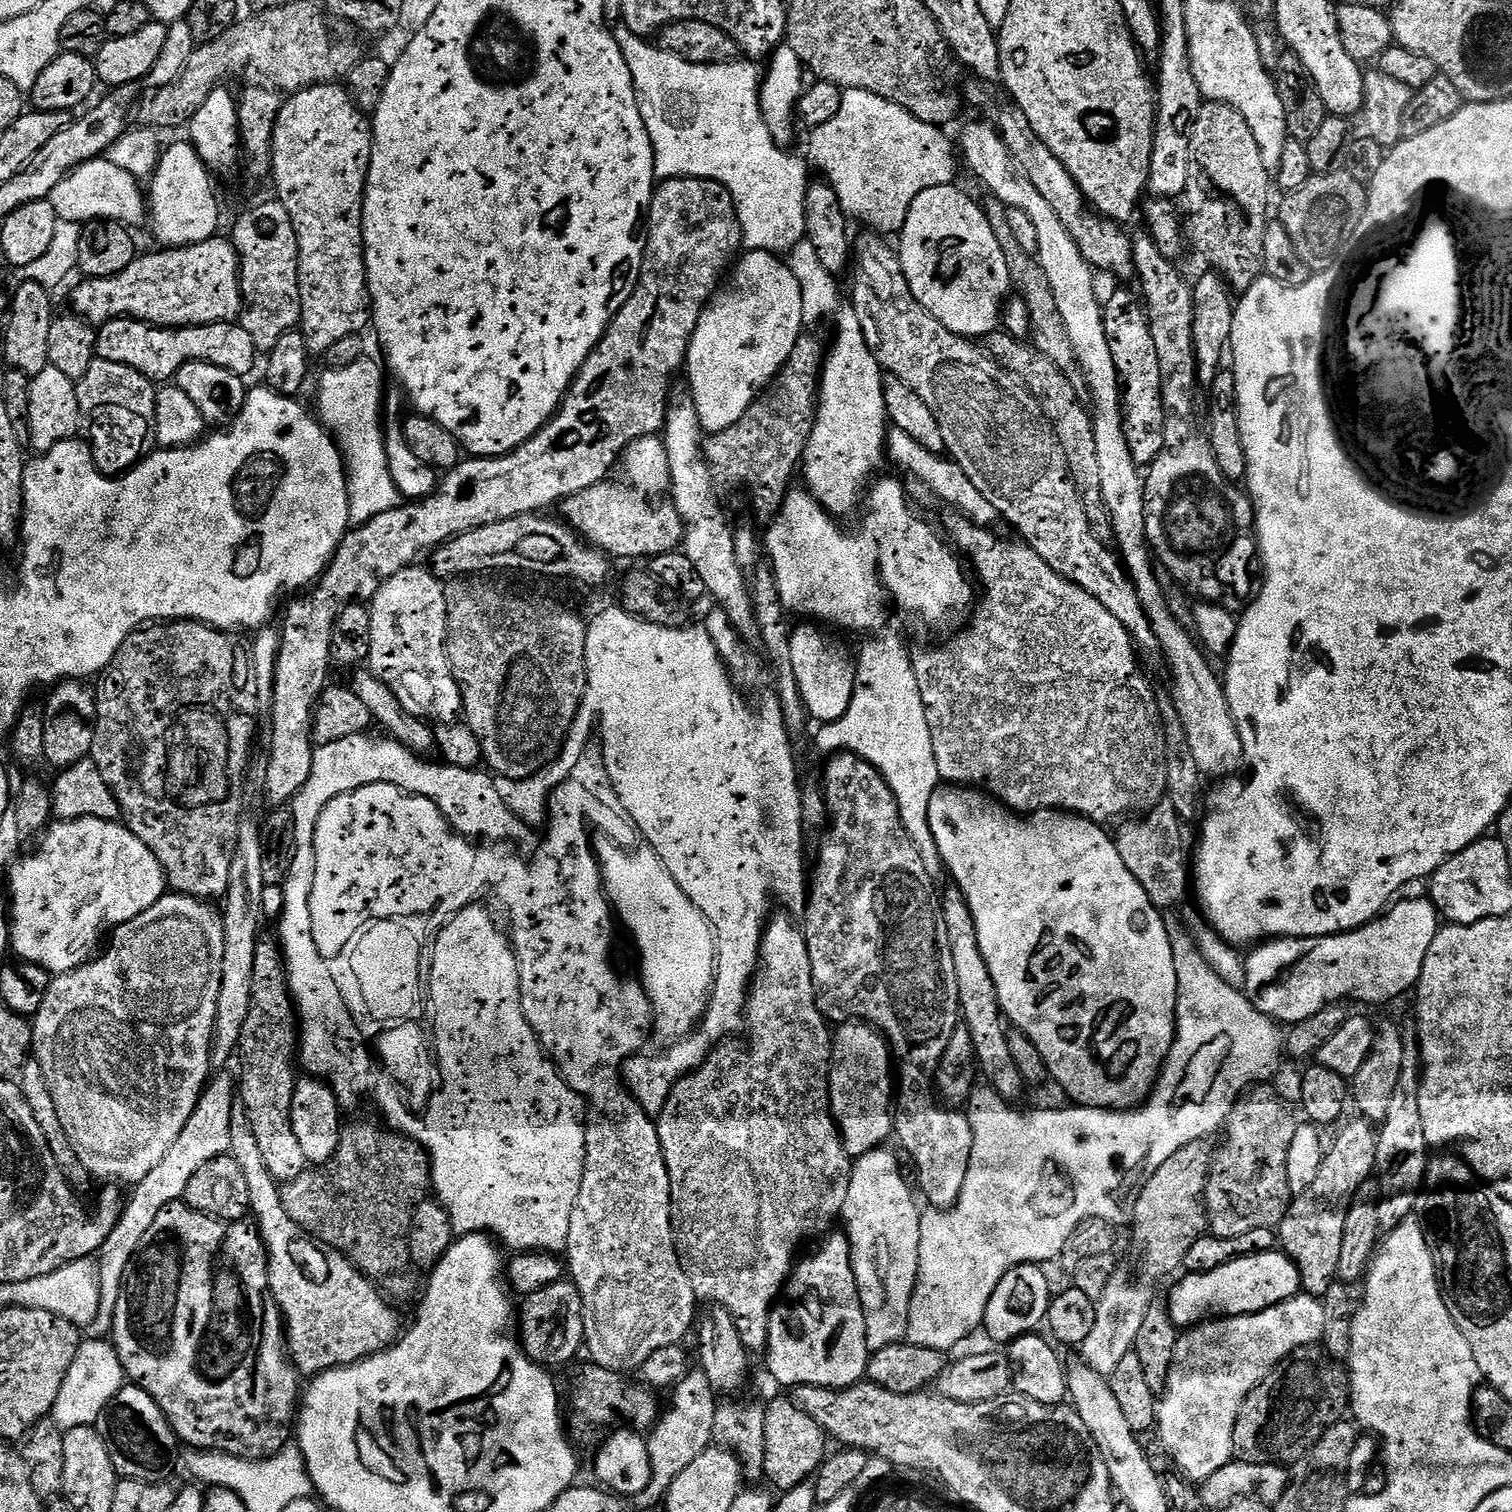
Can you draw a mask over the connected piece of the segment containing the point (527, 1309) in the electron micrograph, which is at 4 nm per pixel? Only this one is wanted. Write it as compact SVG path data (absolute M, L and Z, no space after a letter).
M563 1278L556 1284L550 1284L537 1293L523 1297L522 1304L524 1305L521 1308L519 1305L518 1308L518 1339L524 1353L541 1366L571 1365L577 1359L575 1356L585 1347L582 1294L578 1294L571 1279Z

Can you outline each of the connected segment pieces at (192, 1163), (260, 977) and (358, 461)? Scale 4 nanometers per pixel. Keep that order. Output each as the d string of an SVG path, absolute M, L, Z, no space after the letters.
M218 1076L205 1087L199 1102L196 1103L196 1109L190 1118L190 1122L186 1122L182 1134L178 1134L178 1138L174 1142L174 1146L170 1146L166 1158L162 1158L162 1162L158 1166L154 1166L154 1170L150 1170L150 1174L146 1174L146 1178L142 1178L139 1184L135 1185L134 1192L136 1194L133 1196L132 1201L130 1199L127 1201L126 1207L121 1213L120 1220L116 1223L111 1234L108 1235L104 1245L100 1247L98 1253L98 1263L100 1265L100 1301L98 1302L96 1320L90 1325L91 1339L108 1340L111 1337L114 1314L118 1306L121 1289L124 1286L124 1275L126 1274L128 1265L136 1257L136 1251L142 1242L142 1238L146 1238L146 1230L150 1230L150 1226L154 1226L154 1218L158 1218L158 1214L162 1214L162 1210L166 1210L166 1206L183 1201L184 1191L190 1182L190 1178L194 1178L195 1172L201 1166L206 1166L206 1162L210 1162L210 1158L225 1155L226 1142L230 1138L230 1126L232 1125L234 1080L233 1077L231 1080L228 1076Z
M264 938L257 939L256 949L254 950L254 978L250 986L250 1011L246 1013L246 1022L242 1026L242 1034L240 1035L240 1046L238 1049L238 1056L244 1059L244 1073L241 1074L240 1080L238 1076L238 1096L242 1101L244 1113L248 1116L250 1126L254 1130L254 1138L258 1138L258 1150L262 1153L262 1158L266 1162L266 1170L270 1170L270 1174L281 1185L289 1184L294 1178L298 1178L304 1172L308 1171L310 1165L306 1154L302 1154L302 1145L298 1143L298 1138L294 1134L294 1126L292 1125L292 1099L294 1098L294 1090L296 1089L296 1081L298 1073L292 1069L292 1060L294 1064L294 1057L298 1052L298 1017L297 1010L294 1007L294 1001L291 993L288 990L288 980L284 969L284 954L281 951L279 943L275 939L264 940Z
M365 354L350 366L325 367L320 376L320 389L316 392L320 398L319 419L334 437L344 457L348 477L348 522L352 526L370 522L370 518L378 518L378 514L386 514L386 510L394 510L402 500L390 474L386 427L380 421L386 372L377 360L371 360L371 355Z

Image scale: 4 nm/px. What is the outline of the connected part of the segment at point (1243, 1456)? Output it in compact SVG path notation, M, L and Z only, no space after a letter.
M1319 1343L1307 1344L1304 1348L1294 1350L1289 1354L1242 1402L1238 1410L1238 1422L1234 1422L1232 1455L1242 1462L1285 1466L1297 1464L1308 1453L1308 1450L1324 1437L1324 1432L1330 1430L1330 1426L1345 1419L1349 1404L1349 1373L1333 1360Z

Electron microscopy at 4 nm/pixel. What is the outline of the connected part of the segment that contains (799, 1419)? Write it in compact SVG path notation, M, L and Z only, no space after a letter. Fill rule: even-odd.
M791 1399L772 1400L764 1408L764 1433L766 1434L766 1462L764 1474L773 1489L787 1490L807 1484L820 1470L829 1451L829 1437L817 1420L810 1418ZM828 1448L828 1449L827 1449ZM825 1451L825 1452L824 1452ZM776 1487L776 1488L775 1488Z

